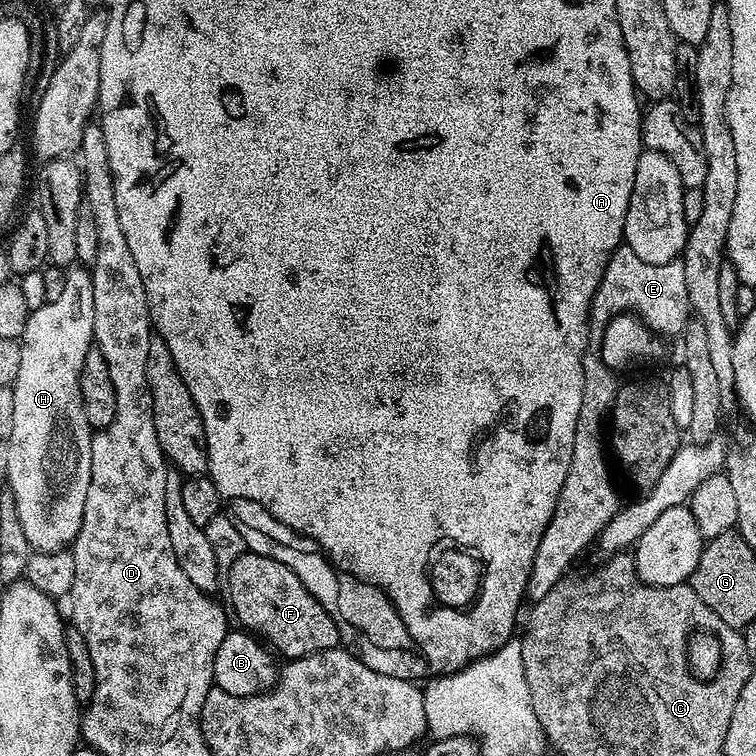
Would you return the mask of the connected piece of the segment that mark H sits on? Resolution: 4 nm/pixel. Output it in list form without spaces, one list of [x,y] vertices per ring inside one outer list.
[[[87,267],[67,269],[59,298],[40,309],[29,311],[26,330],[19,343],[22,360],[17,378],[10,385],[14,398],[14,426],[6,437],[6,488],[13,492],[18,519],[30,548],[36,552],[63,552],[76,541],[82,526],[82,514],[86,510],[86,492],[90,490],[92,481],[90,462],[94,430],[86,422],[80,389],[82,362],[86,362],[86,354],[94,346],[94,282]]]

